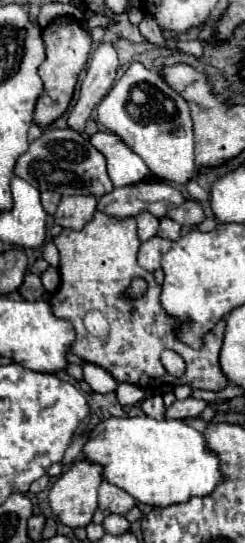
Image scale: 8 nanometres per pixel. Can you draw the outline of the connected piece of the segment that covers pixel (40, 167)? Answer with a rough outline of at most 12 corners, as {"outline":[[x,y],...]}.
{"outline":[[48,130],[16,176],[96,200],[114,186],[106,158],[76,130]]}

